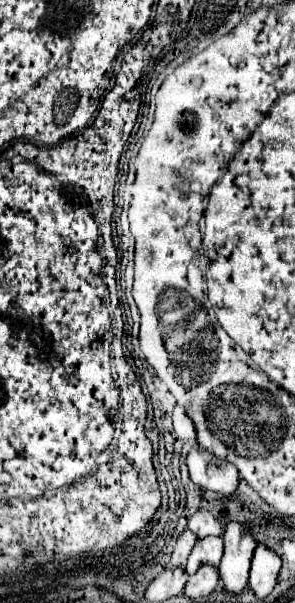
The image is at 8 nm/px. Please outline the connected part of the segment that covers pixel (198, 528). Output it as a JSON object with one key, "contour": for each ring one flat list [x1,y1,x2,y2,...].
{"contour":[[198,510,190,520,188,520,188,530,194,532,194,536,198,538,206,538,206,536,220,536,222,534,222,524,204,510]]}

